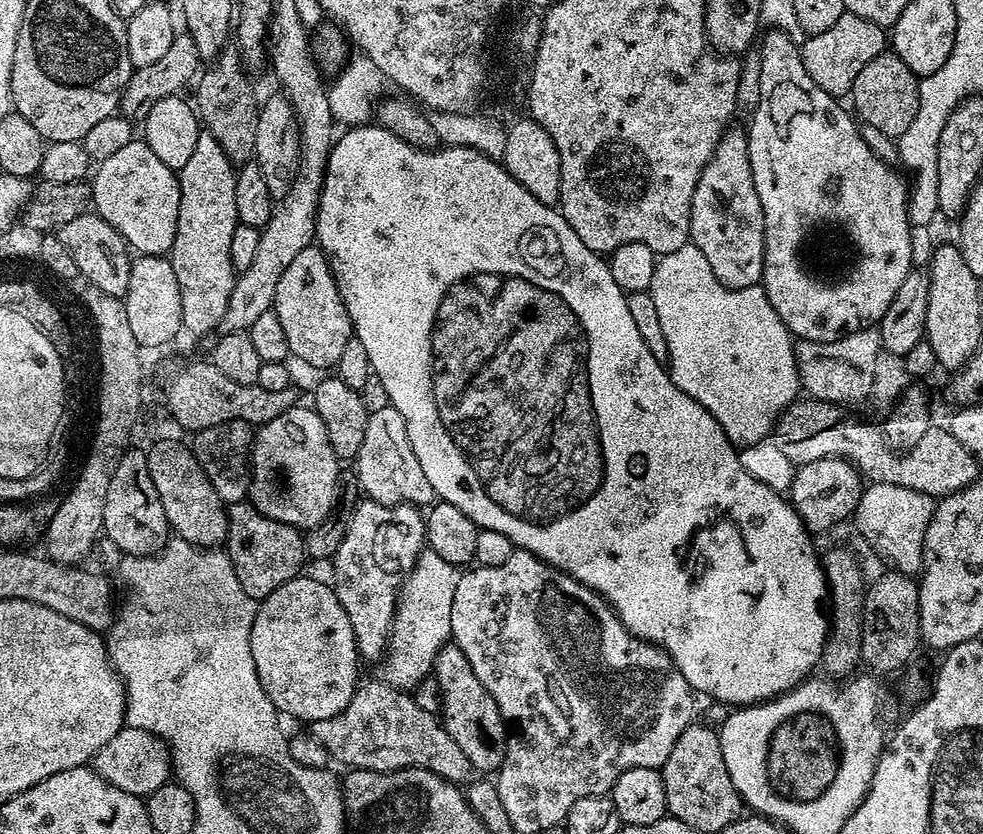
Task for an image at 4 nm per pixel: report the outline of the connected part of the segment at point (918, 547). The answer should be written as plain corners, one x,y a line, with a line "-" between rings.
869,483
854,513
854,521
860,527
868,544
885,560
889,569
916,574
924,566
924,539
930,526
932,512
937,506
933,497
918,490
906,490
906,486

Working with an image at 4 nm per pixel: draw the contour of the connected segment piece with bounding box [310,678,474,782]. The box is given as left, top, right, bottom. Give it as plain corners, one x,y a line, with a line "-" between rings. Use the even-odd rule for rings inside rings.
383,679
366,680
357,687
346,710
334,714
334,718
311,721
312,736
326,746
333,761
341,760
349,769
397,772
399,768
425,768
453,782
473,779
470,758
466,758
458,742
450,738
433,713
422,710
412,694
396,689

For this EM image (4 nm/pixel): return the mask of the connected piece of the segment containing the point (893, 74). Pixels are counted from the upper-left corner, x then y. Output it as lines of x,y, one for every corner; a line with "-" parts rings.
891,50
884,51
859,72
850,93
851,107
854,112
856,107
855,115
859,123
874,126
874,130
893,138
906,134
910,122
914,122
914,114
918,114
919,97
920,80
912,73
910,66
906,66
906,62
902,62
902,58
898,58

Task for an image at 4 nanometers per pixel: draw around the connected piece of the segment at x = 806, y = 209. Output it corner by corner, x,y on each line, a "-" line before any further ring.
768,30
763,36
760,97
752,112
752,125
746,128
754,190
758,190
764,215
762,287
770,298
770,306
774,306
793,337
830,343
851,332
879,325
886,306
894,302
894,294
902,286
902,278
913,271
913,229
908,222
910,189
895,167
879,160
866,146
849,109
844,109
837,97
822,90
806,74
800,44
785,32

